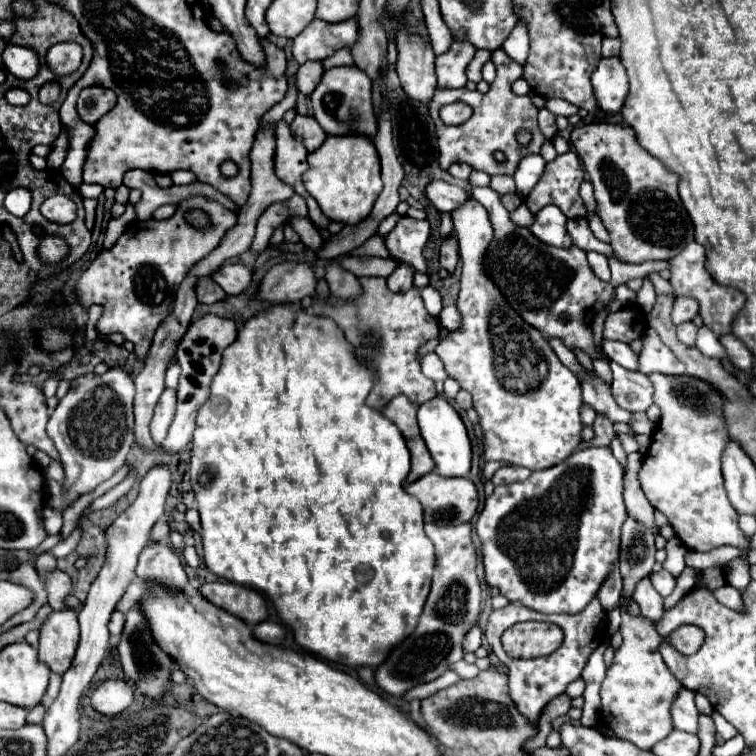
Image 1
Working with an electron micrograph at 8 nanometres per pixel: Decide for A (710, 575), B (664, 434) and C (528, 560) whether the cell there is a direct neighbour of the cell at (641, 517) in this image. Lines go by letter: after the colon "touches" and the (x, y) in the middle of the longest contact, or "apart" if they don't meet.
A: apart
B: touches (640, 485)
C: touches (622, 494)

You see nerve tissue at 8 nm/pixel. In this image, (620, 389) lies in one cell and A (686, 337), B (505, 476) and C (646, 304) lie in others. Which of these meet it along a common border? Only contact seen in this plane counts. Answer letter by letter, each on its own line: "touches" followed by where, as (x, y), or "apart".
A: apart
B: apart
C: apart

